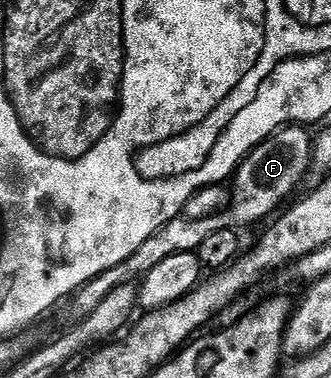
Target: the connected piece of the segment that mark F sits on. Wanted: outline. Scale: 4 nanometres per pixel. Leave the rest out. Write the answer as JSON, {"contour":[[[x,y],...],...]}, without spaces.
{"contour":[[[291,124],[282,126],[271,138],[265,138],[235,170],[232,179],[234,190],[232,186],[228,194],[228,205],[221,212],[204,220],[188,220],[184,216],[172,219],[164,224],[164,228],[160,228],[160,232],[156,232],[156,236],[148,236],[148,240],[144,240],[144,244],[140,244],[140,248],[136,248],[136,252],[128,256],[128,260],[124,260],[124,264],[116,264],[116,268],[105,270],[103,274],[84,284],[72,298],[74,318],[87,318],[89,314],[96,312],[100,304],[104,304],[104,296],[108,296],[112,288],[120,288],[141,279],[143,274],[152,272],[156,264],[168,260],[168,256],[176,256],[180,252],[197,252],[200,244],[204,244],[205,238],[212,236],[212,232],[254,226],[257,222],[265,223],[271,216],[277,215],[299,193],[298,185],[305,183],[310,173],[314,144],[312,134],[306,130],[309,129],[305,125]]]}

